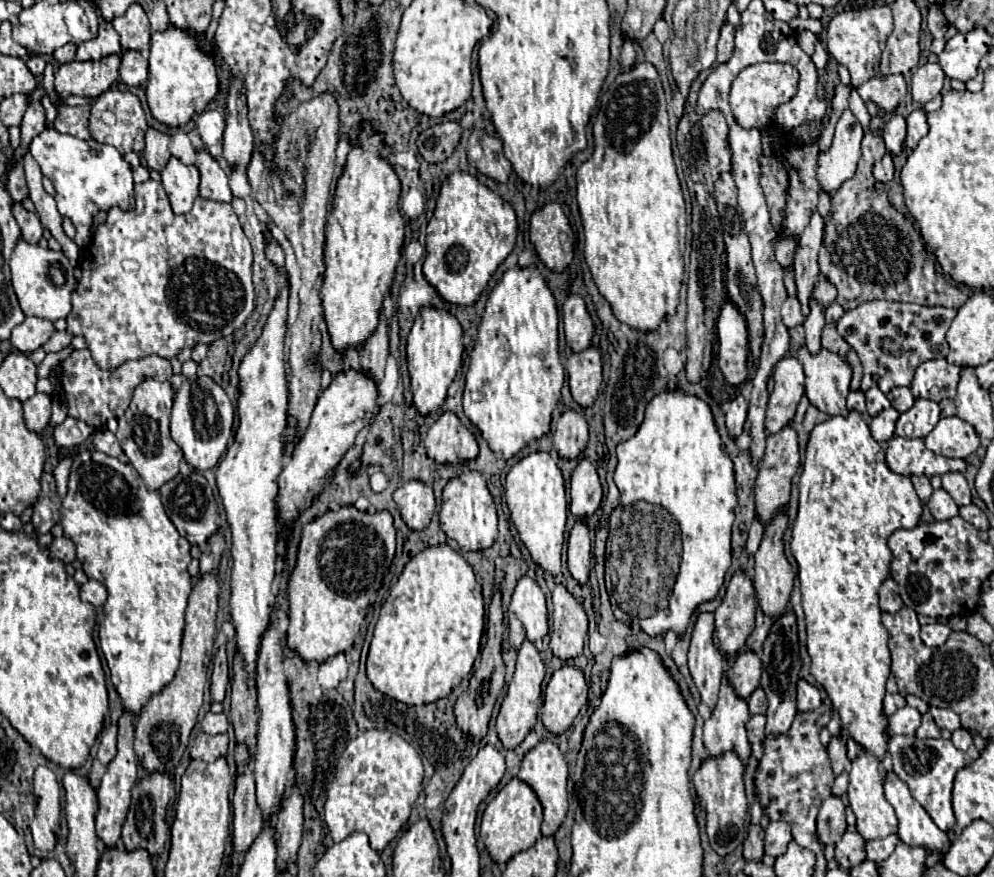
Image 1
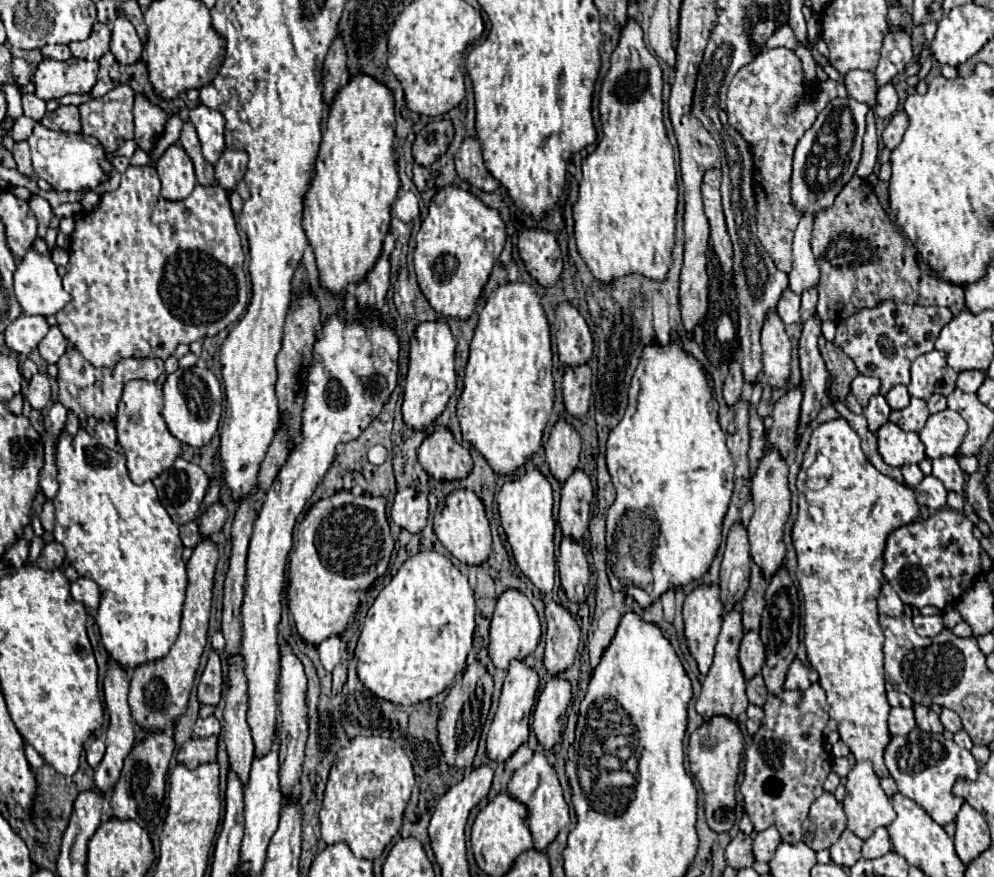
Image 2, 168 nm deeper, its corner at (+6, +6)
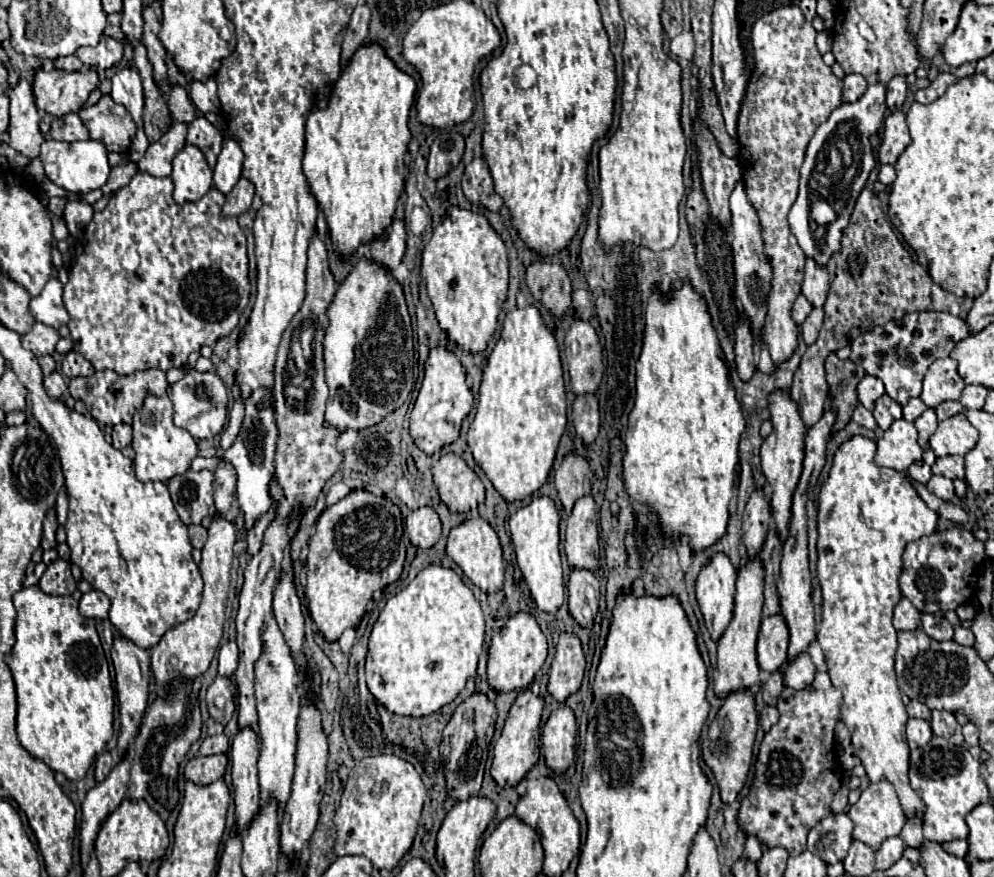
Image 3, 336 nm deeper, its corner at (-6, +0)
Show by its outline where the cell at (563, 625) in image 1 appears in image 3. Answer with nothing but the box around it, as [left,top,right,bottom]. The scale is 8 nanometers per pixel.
[548,631,586,703]

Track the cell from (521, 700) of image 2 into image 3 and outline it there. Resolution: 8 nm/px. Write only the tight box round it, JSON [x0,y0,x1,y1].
[490,689,544,787]

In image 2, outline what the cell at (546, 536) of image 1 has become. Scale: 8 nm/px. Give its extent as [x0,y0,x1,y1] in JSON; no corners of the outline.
[498,469,556,595]

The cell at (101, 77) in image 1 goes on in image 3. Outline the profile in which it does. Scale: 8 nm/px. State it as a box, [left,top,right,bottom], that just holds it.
[34,67,100,117]

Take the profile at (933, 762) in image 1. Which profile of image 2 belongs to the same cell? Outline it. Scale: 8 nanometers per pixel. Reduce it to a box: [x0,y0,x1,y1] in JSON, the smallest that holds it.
[886,729,978,825]

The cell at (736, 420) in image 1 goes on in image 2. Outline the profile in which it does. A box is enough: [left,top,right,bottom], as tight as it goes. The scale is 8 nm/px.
[724,359,744,405]

